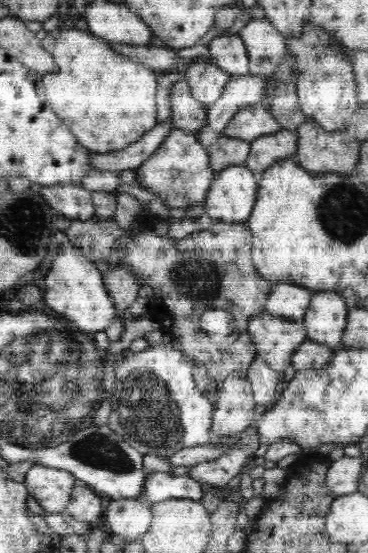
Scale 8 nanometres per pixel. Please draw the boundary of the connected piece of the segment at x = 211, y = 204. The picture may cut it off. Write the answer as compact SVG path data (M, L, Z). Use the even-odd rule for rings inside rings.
M244 165L218 171L207 194L205 213L215 221L245 223L257 201L258 181L258 174Z

